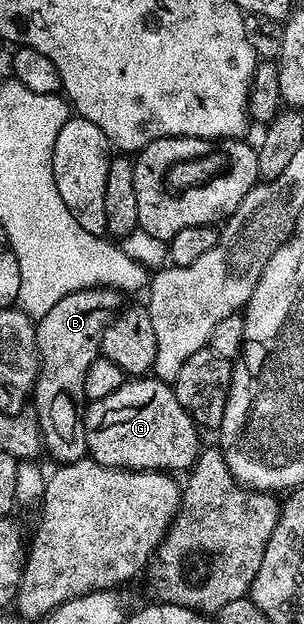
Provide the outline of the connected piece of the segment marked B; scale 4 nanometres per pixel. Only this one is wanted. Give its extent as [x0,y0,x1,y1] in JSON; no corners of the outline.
[31,287,122,462]

